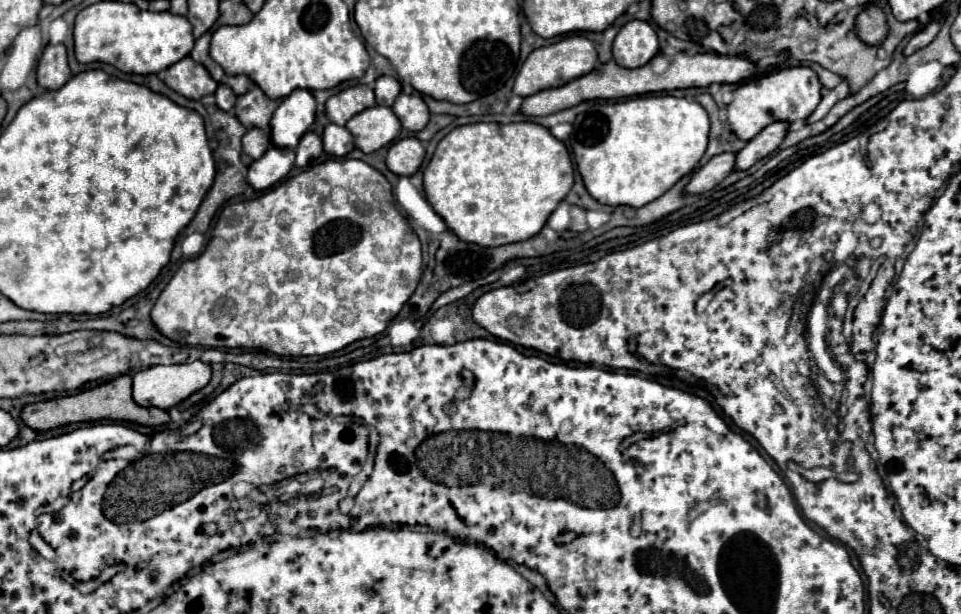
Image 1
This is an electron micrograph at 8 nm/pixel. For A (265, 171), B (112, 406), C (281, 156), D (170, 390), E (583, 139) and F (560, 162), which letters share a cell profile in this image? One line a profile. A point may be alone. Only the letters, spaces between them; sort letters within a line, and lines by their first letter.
A C
B
D
E
F

